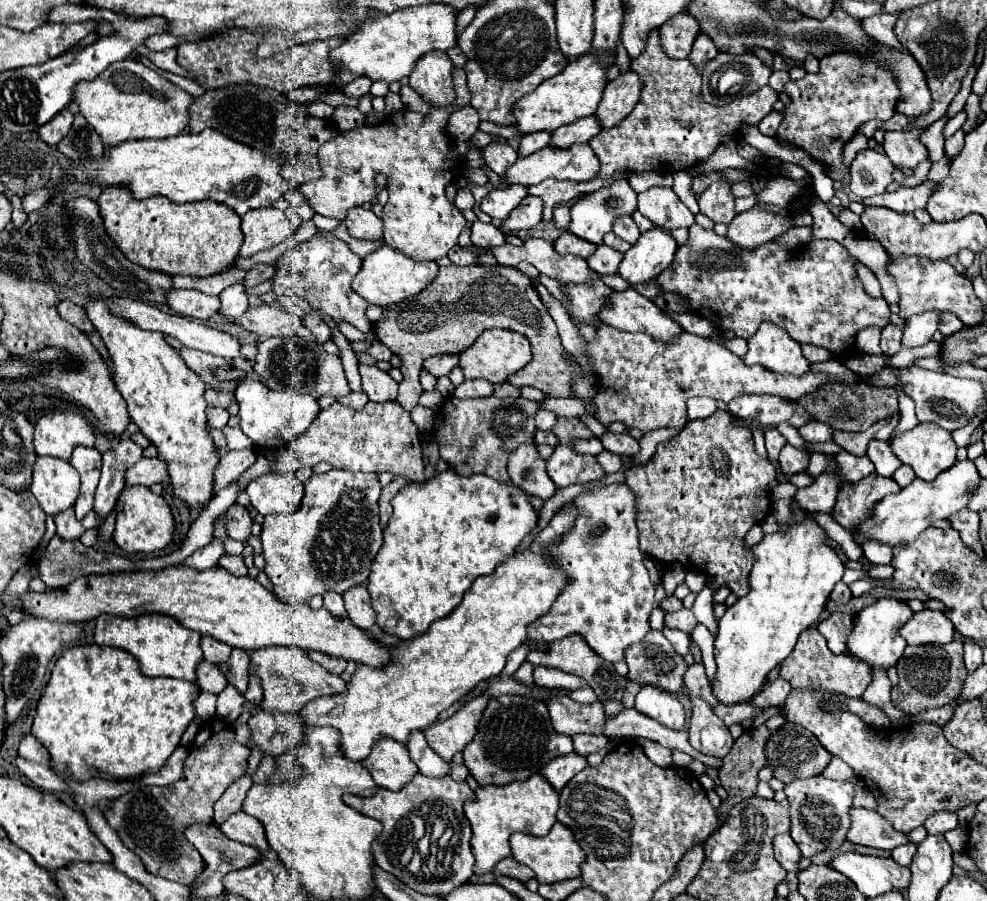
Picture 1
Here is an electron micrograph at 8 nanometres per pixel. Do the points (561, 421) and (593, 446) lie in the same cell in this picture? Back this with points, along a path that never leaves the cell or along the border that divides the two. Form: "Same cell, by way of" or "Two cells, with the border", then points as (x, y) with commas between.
Two cells, with the border (569, 445), (571, 445), (573, 441), (577, 441), (579, 439), (588, 439), (592, 438), (593, 436)

